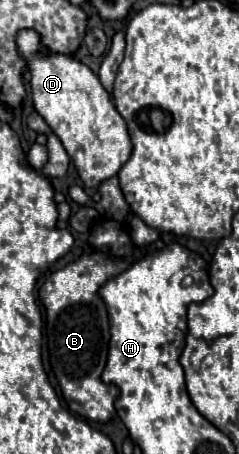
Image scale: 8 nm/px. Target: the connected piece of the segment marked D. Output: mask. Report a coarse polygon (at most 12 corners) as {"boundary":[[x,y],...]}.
{"boundary":[[16,34],[34,108],[84,184],[116,176],[132,152],[98,76]]}

